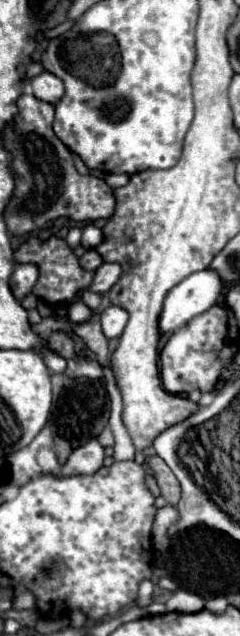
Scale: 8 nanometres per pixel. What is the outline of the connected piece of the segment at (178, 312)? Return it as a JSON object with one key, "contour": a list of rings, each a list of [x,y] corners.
{"contour":[[[193,272],[167,292],[163,310],[159,314],[159,332],[165,336],[189,322],[193,316],[209,310],[217,302],[219,294],[221,282],[215,272]]]}

